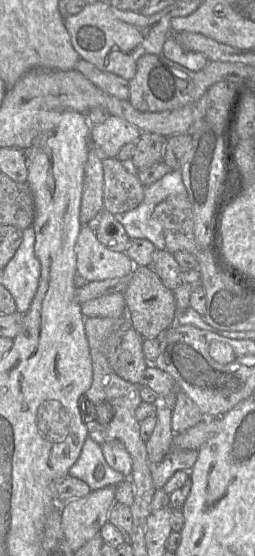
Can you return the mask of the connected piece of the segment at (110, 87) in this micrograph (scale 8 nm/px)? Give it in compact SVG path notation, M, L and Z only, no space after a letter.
M79 59L75 69L105 93L121 100L129 98L129 81L110 72L99 70L90 62Z

